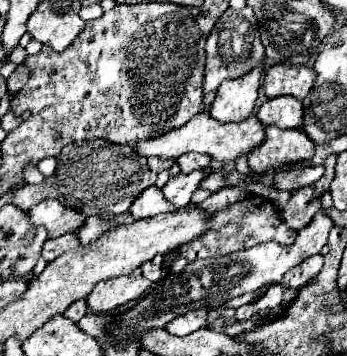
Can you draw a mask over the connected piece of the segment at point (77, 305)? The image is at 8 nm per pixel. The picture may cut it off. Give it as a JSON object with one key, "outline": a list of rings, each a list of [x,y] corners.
{"outline":[[[79,299],[79,301],[75,301],[63,315],[65,315],[67,319],[71,319],[73,323],[77,323],[85,313],[87,313],[87,301],[85,301],[85,299]]]}

